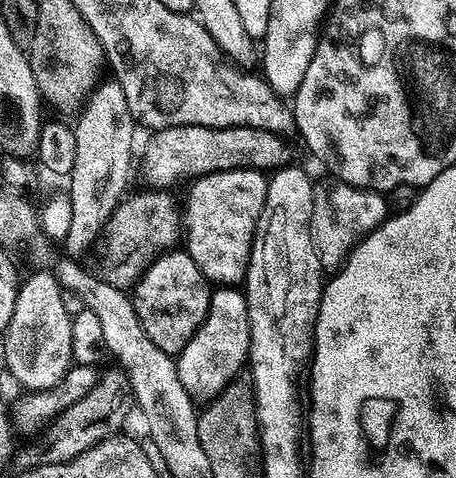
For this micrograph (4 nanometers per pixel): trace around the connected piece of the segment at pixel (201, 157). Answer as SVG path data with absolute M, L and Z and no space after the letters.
M184 125L159 129L145 145L145 162L141 165L144 183L149 187L173 187L176 181L205 177L208 173L222 173L228 169L260 169L276 171L290 164L289 151L282 138L271 131L255 127L208 129L198 125Z

